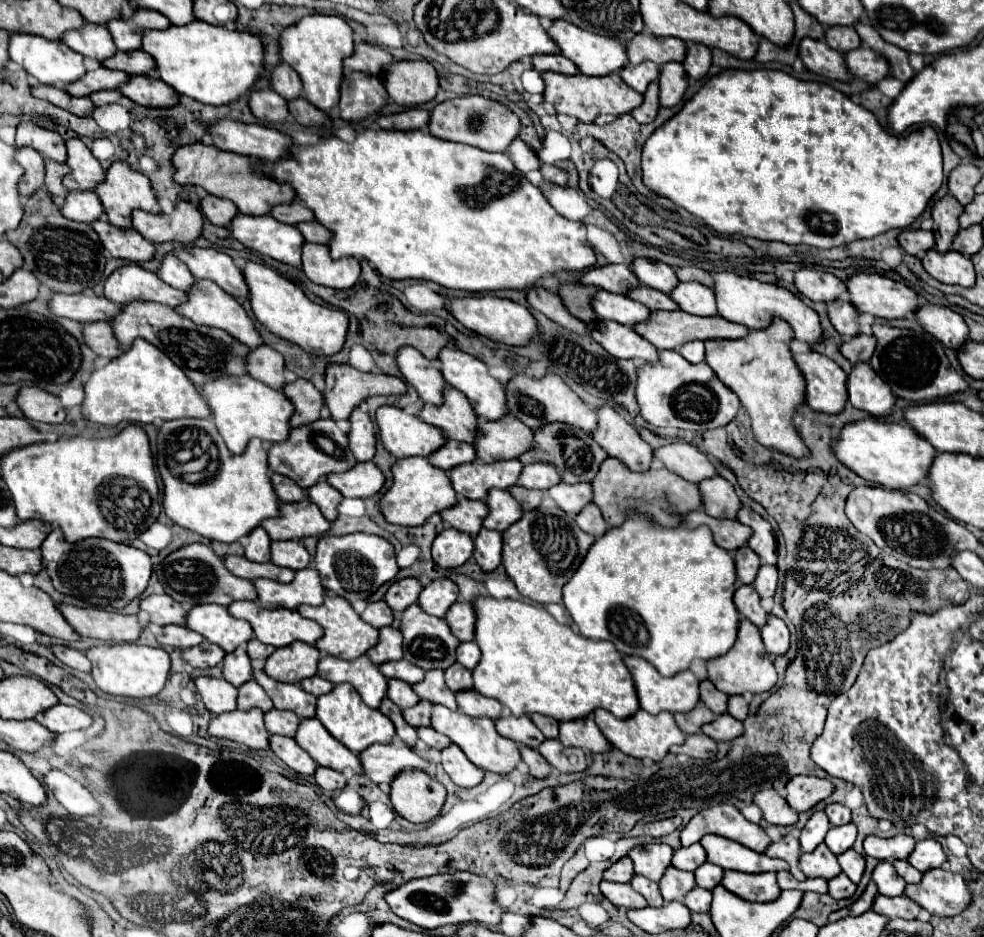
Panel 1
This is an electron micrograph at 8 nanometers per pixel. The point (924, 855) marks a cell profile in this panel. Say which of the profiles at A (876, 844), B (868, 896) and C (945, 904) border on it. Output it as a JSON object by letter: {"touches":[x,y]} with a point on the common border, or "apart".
{"A":{"touches":[911,851]},"B":"apart","C":{"touches":[933,868]}}

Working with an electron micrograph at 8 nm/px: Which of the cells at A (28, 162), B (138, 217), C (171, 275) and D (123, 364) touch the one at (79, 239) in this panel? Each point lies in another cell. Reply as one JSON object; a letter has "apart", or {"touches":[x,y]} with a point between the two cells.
{"A":{"touches":[32,194]},"B":"apart","C":"apart","D":"apart"}

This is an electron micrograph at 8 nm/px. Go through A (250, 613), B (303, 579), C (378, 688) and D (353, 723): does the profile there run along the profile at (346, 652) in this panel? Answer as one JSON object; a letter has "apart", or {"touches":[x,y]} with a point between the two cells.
{"A":{"touches":[311,620]},"B":{"touches":[312,605]},"C":{"touches":[342,658]},"D":"apart"}

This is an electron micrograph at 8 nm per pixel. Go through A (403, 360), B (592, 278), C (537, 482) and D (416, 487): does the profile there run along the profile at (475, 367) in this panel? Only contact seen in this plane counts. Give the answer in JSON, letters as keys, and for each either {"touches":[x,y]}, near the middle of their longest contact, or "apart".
{"A":{"touches":[441,372]},"B":"apart","C":"apart","D":"apart"}

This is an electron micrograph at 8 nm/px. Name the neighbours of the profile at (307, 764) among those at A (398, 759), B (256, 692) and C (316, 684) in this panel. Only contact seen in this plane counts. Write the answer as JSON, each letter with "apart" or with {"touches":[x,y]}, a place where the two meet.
{"A":"apart","B":"apart","C":"apart"}

